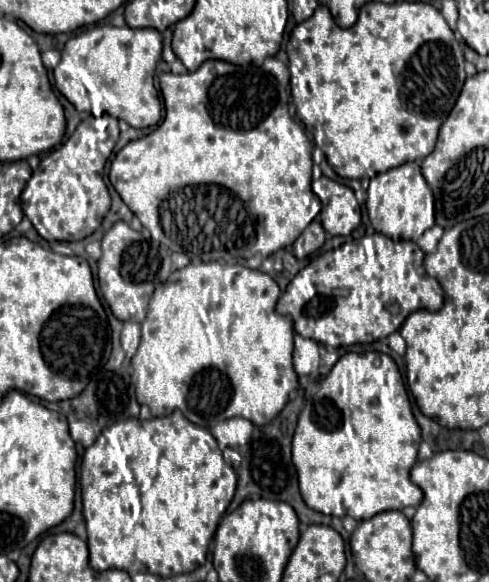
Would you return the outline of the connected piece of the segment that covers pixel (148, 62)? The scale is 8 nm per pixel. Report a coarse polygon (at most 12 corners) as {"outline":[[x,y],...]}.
{"outline":[[93,27],[55,87],[77,111],[155,127],[157,29]]}

